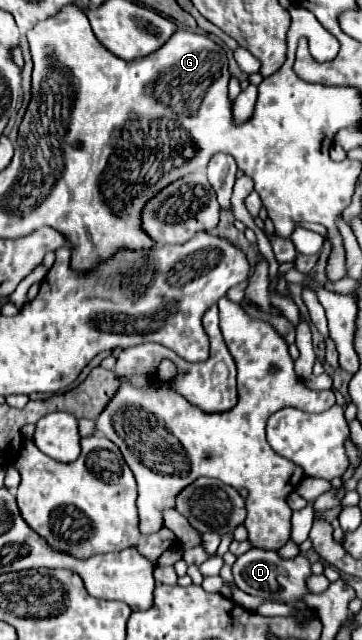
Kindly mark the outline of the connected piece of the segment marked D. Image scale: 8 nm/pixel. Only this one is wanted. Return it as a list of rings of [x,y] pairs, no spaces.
[[[250,549],[236,559],[236,563],[232,565],[232,573],[234,573],[234,583],[238,585],[238,589],[242,589],[244,593],[258,595],[258,597],[268,599],[268,601],[280,601],[280,603],[292,607],[294,619],[298,623],[306,623],[306,621],[318,617],[318,613],[302,601],[302,597],[310,593],[306,579],[312,575],[310,561],[304,555],[298,555],[294,559],[282,559],[276,551]]]

